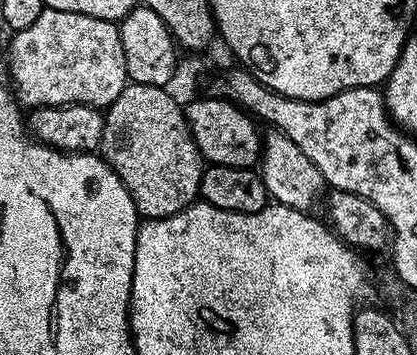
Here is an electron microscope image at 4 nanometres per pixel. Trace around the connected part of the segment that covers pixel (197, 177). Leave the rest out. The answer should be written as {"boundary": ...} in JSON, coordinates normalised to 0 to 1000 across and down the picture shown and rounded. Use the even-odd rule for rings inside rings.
{"boundary":[[[317,231],[297,245],[297,254],[283,270],[283,282],[266,287],[261,299],[247,313],[249,358],[245,361],[245,406],[237,417],[237,437],[257,456],[259,470],[276,485],[293,507],[293,518],[312,541],[312,552],[326,577],[326,594],[336,600],[338,617],[362,620],[369,614],[396,614],[398,608],[417,608],[427,597],[436,597],[463,569],[480,558],[480,521],[484,518],[484,496],[494,476],[489,442],[480,437],[475,406],[465,394],[465,383],[451,358],[451,341],[441,324],[441,299],[434,290],[422,290],[417,279],[403,268],[405,256],[391,242],[362,242],[360,237],[331,237]]]}

